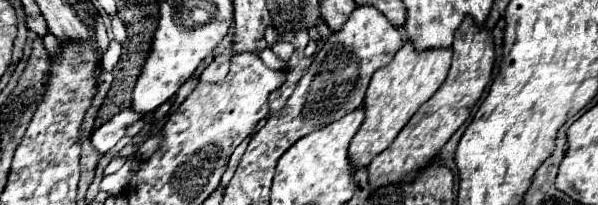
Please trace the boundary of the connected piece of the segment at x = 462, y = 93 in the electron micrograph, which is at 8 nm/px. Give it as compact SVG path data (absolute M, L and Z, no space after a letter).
M465 17L459 29L455 31L453 63L447 73L447 79L435 91L435 95L417 109L417 113L409 119L409 123L399 131L395 141L385 151L375 155L375 159L369 163L371 189L377 189L387 183L397 183L403 177L411 179L421 167L427 165L427 161L431 161L439 153L439 149L449 141L449 137L471 115L471 109L475 107L485 85L491 79L493 63L495 63L495 49L491 31L485 25L479 27L473 17Z

